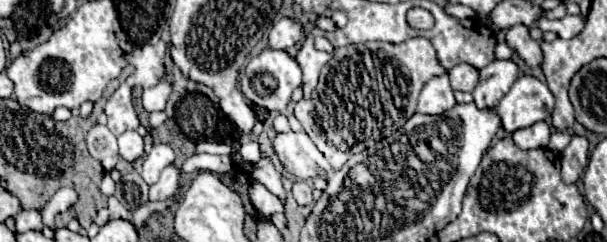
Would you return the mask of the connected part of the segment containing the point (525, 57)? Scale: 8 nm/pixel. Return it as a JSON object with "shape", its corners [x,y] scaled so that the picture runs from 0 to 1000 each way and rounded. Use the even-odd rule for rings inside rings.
{"shape":[[[863,103],[840,112],[840,120],[834,128],[830,178],[834,178],[870,277],[890,277],[890,269],[893,269],[893,244],[896,244],[893,202],[886,202],[886,178],[873,153],[870,112],[863,112]]]}

